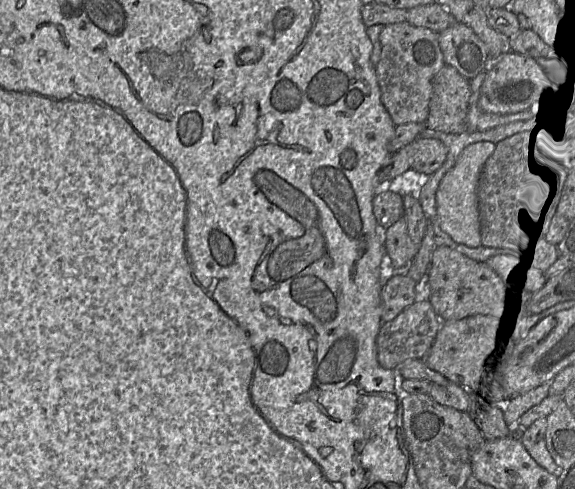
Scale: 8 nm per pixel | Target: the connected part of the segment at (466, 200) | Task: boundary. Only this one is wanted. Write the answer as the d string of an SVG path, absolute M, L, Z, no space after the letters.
M478 142L467 146L454 167L441 180L437 193L437 217L440 228L455 242L471 248L482 245L477 204L477 188L483 166L496 147L492 142Z

